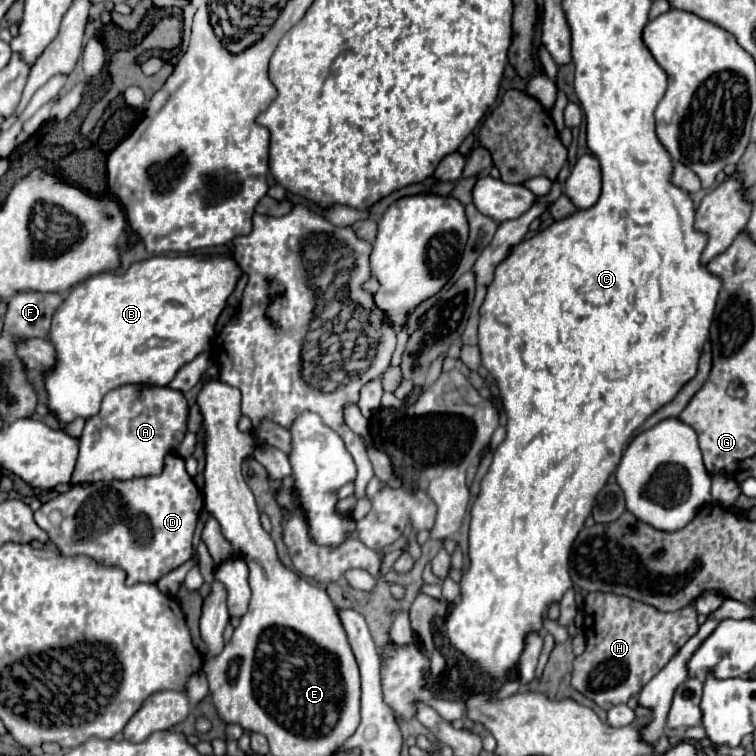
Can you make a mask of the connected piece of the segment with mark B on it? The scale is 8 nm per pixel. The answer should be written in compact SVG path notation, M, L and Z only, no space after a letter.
M179 254L179 256L153 256L153 258L147 258L143 262L135 262L127 272L121 272L121 274L113 274L113 272L97 274L97 276L91 276L91 278L79 282L63 298L63 304L55 310L55 316L53 316L49 332L47 332L47 342L51 342L53 348L55 348L55 364L45 374L45 390L47 390L47 408L49 408L49 412L59 422L73 422L75 418L87 420L87 418L99 414L101 400L109 390L115 390L115 388L127 386L127 384L139 386L143 382L147 382L151 386L167 386L173 380L173 376L179 372L179 368L183 368L197 354L207 350L207 342L215 336L215 322L217 322L221 310L225 308L225 302L227 302L229 294L233 292L239 278L241 278L241 268L231 256L183 256L183 254Z

